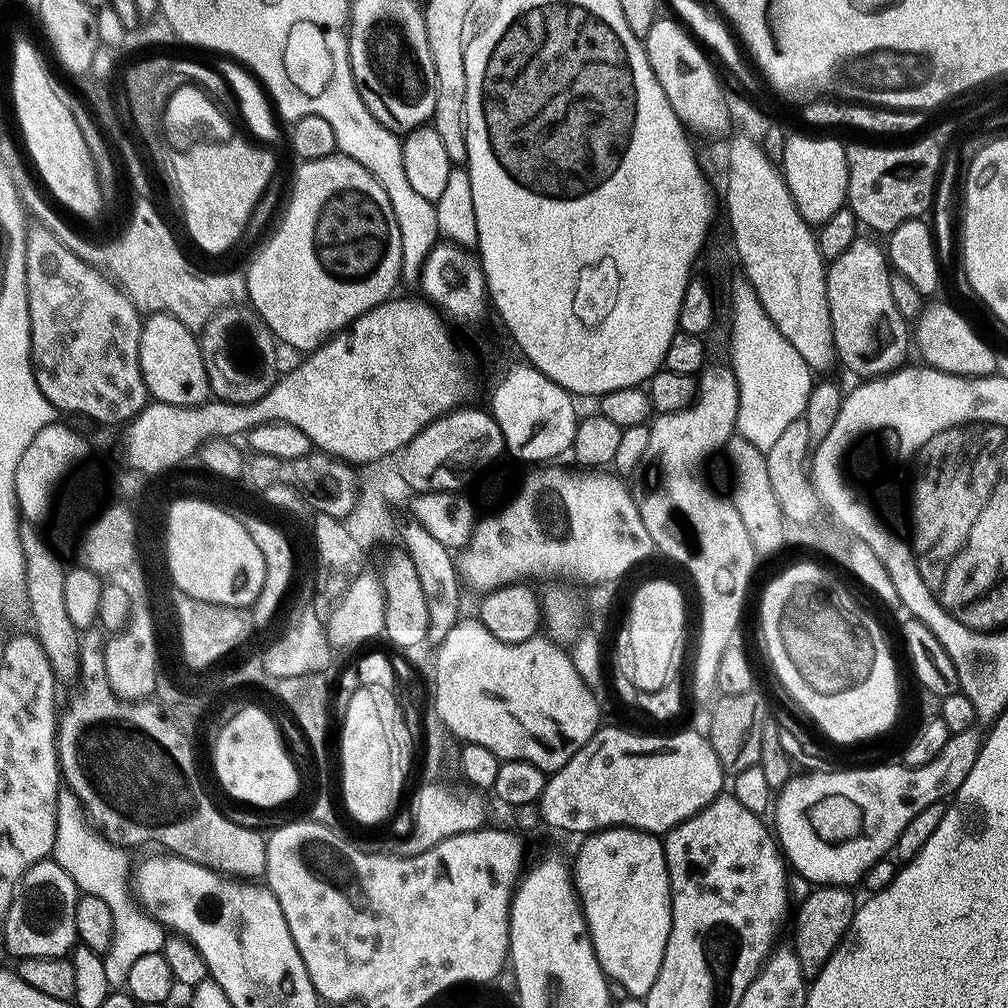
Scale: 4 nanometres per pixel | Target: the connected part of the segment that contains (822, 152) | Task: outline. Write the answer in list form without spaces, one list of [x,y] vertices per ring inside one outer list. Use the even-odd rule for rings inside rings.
[[[789,135],[785,142],[782,171],[790,194],[806,223],[813,226],[825,224],[833,214],[838,214],[840,208],[845,207],[848,198],[848,153],[843,143],[840,145],[836,140],[819,140],[816,136]]]

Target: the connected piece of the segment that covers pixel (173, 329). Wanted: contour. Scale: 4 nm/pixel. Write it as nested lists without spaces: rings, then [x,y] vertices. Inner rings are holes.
[[[154,312],[143,321],[140,329],[140,365],[148,395],[153,401],[163,405],[190,406],[209,399],[208,375],[202,362],[197,333],[170,314]]]

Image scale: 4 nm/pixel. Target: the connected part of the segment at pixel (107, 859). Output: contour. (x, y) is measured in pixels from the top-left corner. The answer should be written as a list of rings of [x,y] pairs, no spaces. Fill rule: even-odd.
[[[67,790],[60,792],[56,807],[56,838],[52,858],[70,874],[83,895],[102,898],[110,908],[114,917],[114,934],[111,946],[104,954],[104,965],[108,985],[112,988],[123,987],[135,960],[145,954],[163,951],[168,939],[164,926],[157,923],[133,900],[129,878],[132,861],[130,862],[125,852],[127,851],[121,845],[108,841],[89,824],[76,795]]]

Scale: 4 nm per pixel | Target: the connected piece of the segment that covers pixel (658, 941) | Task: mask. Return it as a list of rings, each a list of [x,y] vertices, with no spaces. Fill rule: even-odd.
[[[634,827],[601,828],[585,835],[580,853],[574,860],[574,883],[588,924],[588,934],[601,970],[609,980],[622,982],[632,998],[647,997],[658,978],[668,935],[672,929],[672,897],[668,887],[668,863],[659,835]]]

